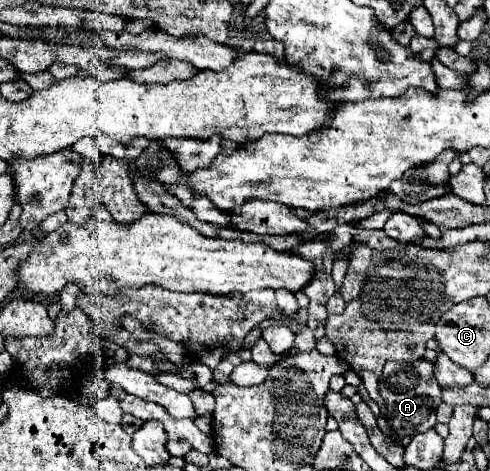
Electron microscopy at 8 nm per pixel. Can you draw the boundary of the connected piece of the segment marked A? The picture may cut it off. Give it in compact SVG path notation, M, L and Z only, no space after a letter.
M415 360L415 362L389 362L383 368L383 376L379 378L379 390L381 396L387 402L387 408L381 410L381 422L379 428L385 430L385 436L389 436L395 444L405 446L417 432L425 432L433 428L435 424L435 410L441 404L441 388L433 380L433 362L429 360Z

